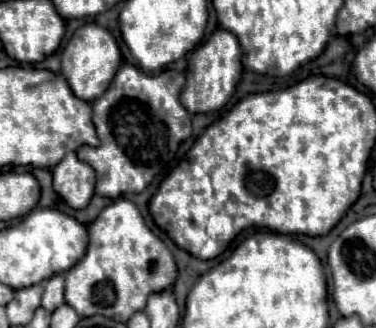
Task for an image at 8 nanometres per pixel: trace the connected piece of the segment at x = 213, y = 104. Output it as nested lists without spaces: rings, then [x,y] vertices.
[[[215,30],[211,38],[201,44],[189,58],[187,62],[187,84],[183,88],[181,104],[187,108],[189,114],[205,114],[205,112],[215,112],[219,110],[235,92],[235,86],[241,78],[243,64],[241,64],[241,46],[235,40],[235,36],[227,30]]]

